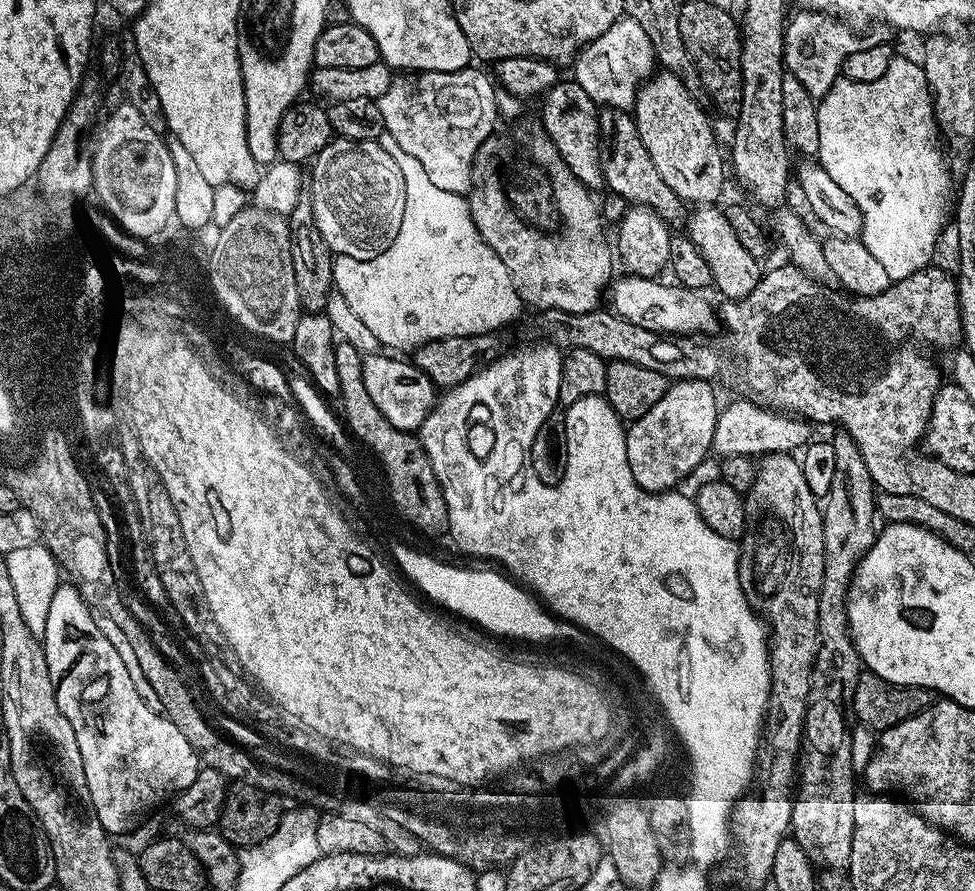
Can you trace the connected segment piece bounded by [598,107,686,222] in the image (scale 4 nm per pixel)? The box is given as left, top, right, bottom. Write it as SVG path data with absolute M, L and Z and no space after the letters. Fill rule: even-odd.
M605 107L599 109L598 115L600 117L600 161L607 191L610 190L614 195L628 200L624 202L629 205L641 204L654 210L663 220L675 222L675 220L681 219L680 221L683 221L686 216L685 201L680 200L678 194L674 194L674 190L670 190L670 186L666 186L666 182L662 182L662 174L658 174L654 161L650 159L650 150L646 150L646 142L642 142L642 138L638 134L635 115L623 108Z

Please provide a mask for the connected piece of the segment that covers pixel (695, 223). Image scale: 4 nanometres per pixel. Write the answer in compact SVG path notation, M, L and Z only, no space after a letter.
M696 206L691 209L687 217L686 234L702 250L702 258L710 265L710 274L715 291L724 295L725 301L741 300L758 286L762 275L762 264L759 259L750 256L750 251L741 245L741 240L734 234L733 227L726 220L723 207L720 206Z

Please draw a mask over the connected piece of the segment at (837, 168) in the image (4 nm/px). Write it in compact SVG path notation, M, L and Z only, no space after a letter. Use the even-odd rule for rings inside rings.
M900 54L893 55L886 72L877 81L860 82L845 78L836 80L832 89L819 97L816 113L818 114L818 163L824 167L826 174L830 174L830 178L834 178L834 182L838 182L838 186L842 186L842 190L846 190L846 194L850 194L850 198L854 198L854 202L862 214L862 230L859 239L863 240L866 250L870 250L870 254L874 254L874 258L878 258L878 262L886 269L889 281L892 282L910 278L910 274L914 274L919 268L929 267L933 263L932 251L936 248L936 238L944 228L944 219L947 216L949 219L950 216L948 195L951 192L953 195L954 180L952 184L952 176L948 173L950 164L945 153L941 151L942 136L936 126L936 117L932 114L932 92L928 88L928 79L923 67L917 61L915 64L914 61L907 60Z

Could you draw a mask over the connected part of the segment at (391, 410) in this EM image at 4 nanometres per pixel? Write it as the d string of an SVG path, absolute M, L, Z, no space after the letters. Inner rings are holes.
M380 350L365 355L362 362L362 382L370 393L374 406L378 406L379 412L385 416L386 422L390 422L390 426L398 426L398 430L415 433L429 423L437 407L435 404L438 389L433 380L426 378L426 374L422 374L422 370L418 370L411 359L399 360L396 356L399 355L385 354Z

